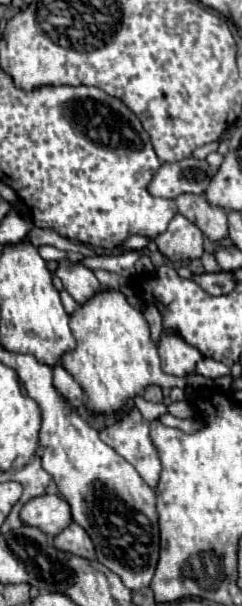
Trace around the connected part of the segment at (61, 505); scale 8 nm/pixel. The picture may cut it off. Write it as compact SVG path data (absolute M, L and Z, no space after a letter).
M42 495L30 499L22 511L20 517L24 525L38 527L46 535L58 535L58 531L66 529L72 523L70 505L60 495Z

